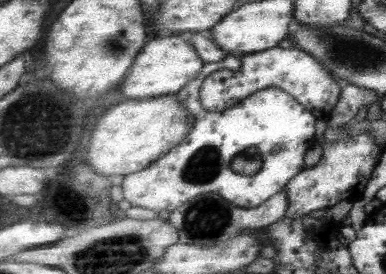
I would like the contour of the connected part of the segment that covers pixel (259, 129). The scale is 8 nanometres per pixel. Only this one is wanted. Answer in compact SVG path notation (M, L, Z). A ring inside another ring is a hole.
M229 55L220 63L205 63L201 74L192 82L179 91L177 98L189 112L195 115L195 122L190 135L184 143L173 148L168 155L154 162L145 170L127 175L120 181L120 186L125 193L125 200L133 206L152 209L156 213L162 211L174 212L180 209L185 203L192 201L199 195L206 193L218 193L230 201L234 206L244 209L261 206L274 194L285 189L289 179L304 169L304 153L314 145L314 117L302 104L293 101L287 92L278 87L268 87L249 95L245 100L240 101L234 107L224 111L208 111L200 100L200 89L206 77L210 77L218 69L241 70L242 60L238 55ZM246 152L248 157L258 157L264 161L264 167L258 175L240 175L232 169L232 159L240 153Z

